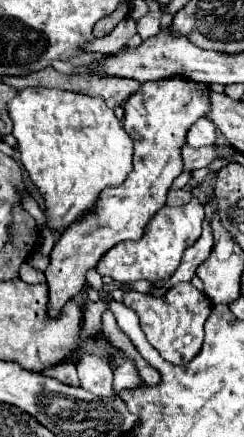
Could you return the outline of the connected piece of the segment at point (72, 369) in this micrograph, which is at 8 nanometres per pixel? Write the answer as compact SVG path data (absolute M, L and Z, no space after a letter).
M64 362L64 364L56 364L54 368L46 368L46 372L42 372L44 376L56 378L68 386L78 386L78 374L76 374L76 366L72 362Z

